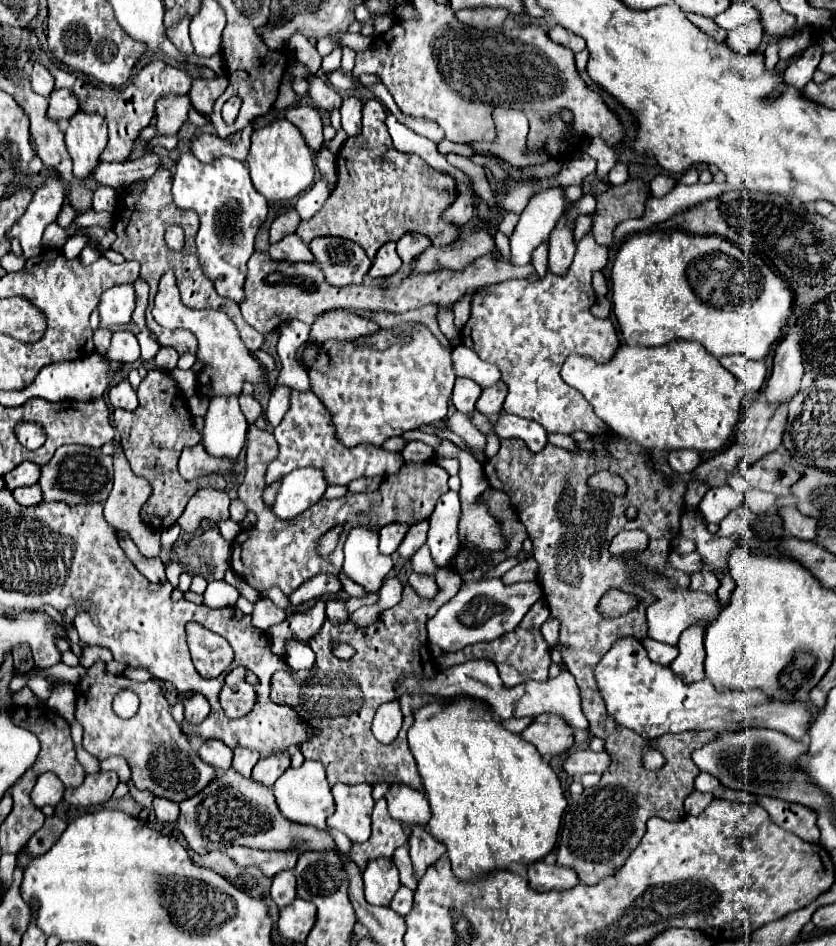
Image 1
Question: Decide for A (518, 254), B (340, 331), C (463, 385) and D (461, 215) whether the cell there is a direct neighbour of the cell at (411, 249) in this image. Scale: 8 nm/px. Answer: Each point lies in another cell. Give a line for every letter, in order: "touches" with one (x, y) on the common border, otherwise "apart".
A: apart
B: apart
C: apart
D: apart

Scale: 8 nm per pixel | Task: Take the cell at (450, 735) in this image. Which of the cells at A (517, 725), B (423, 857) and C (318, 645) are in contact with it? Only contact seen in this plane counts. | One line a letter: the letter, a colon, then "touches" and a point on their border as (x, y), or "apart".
A: touches (507, 729)
B: touches (432, 835)
C: touches (411, 752)

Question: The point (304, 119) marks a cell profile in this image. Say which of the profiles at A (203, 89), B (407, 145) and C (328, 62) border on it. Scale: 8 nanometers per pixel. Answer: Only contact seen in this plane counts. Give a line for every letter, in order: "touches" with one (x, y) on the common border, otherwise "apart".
A: apart
B: apart
C: apart

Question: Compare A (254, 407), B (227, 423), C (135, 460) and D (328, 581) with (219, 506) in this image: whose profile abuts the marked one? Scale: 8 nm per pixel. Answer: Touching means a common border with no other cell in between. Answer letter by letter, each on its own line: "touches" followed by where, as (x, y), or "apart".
A: apart
B: apart
C: touches (195, 493)
D: apart

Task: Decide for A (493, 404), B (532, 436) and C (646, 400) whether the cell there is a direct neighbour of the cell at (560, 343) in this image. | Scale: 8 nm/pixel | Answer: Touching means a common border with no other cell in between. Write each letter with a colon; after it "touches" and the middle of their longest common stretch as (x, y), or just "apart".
A: touches (506, 394)
B: touches (528, 419)
C: touches (579, 390)

